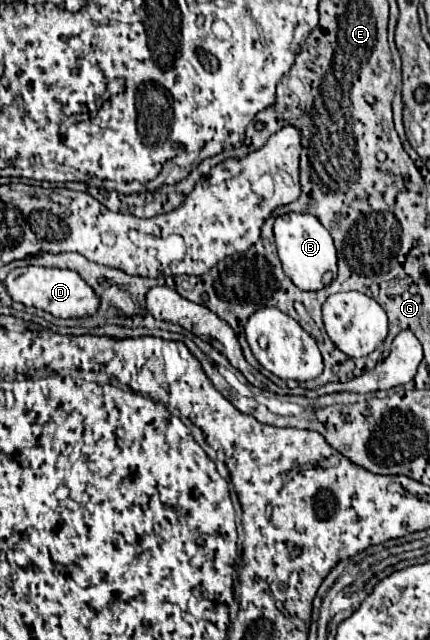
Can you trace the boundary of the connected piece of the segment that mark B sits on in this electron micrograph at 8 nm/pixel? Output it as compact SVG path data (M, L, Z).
M286 213L274 221L274 243L282 261L284 273L302 291L318 291L324 287L322 277L326 271L336 271L336 249L330 231L310 213Z

